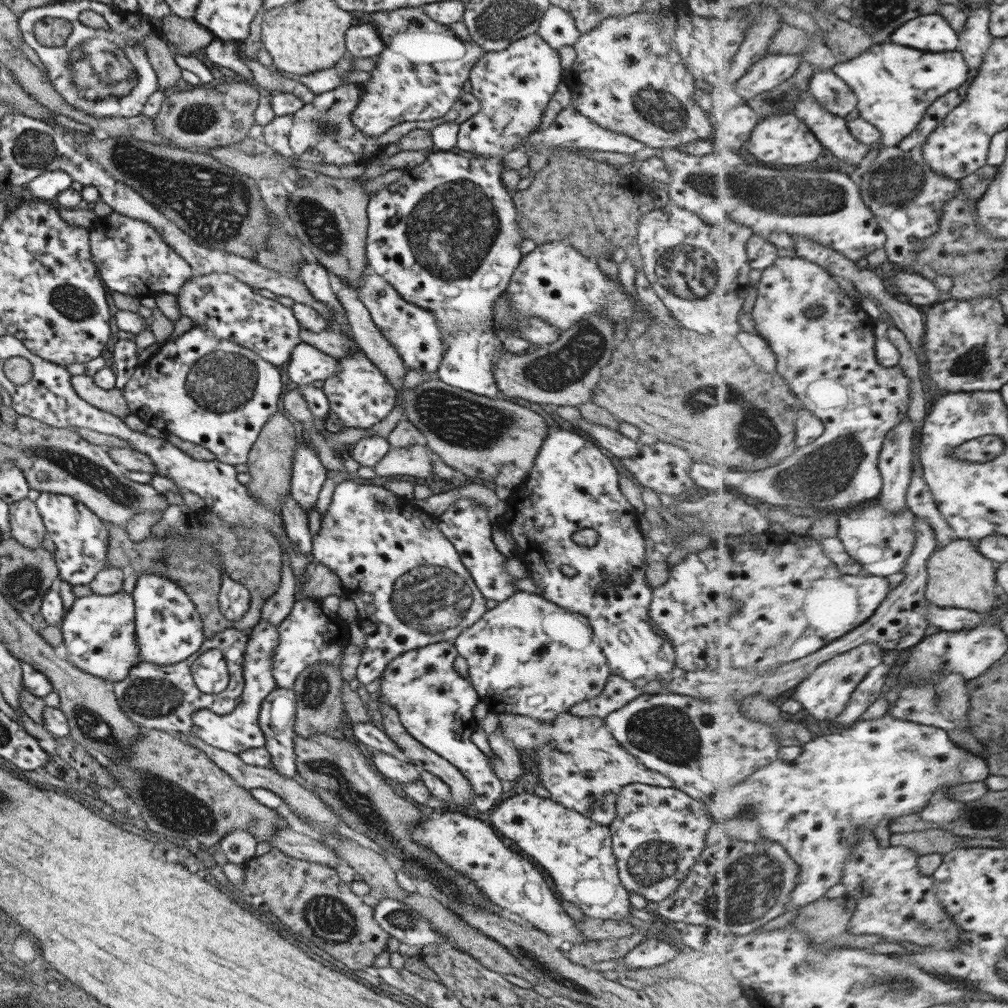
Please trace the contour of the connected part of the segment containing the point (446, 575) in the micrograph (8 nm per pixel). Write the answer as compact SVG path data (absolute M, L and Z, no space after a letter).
M352 480L340 481L335 487L328 512L324 517L321 517L319 533L312 536L311 554L314 555L319 564L324 564L326 568L330 568L338 574L342 581L343 595L356 604L359 612L357 618L360 623L364 624L363 631L366 638L365 650L361 653L361 662L357 669L356 678L364 685L370 684L370 682L374 682L376 678L380 677L382 672L386 670L386 666L403 652L421 649L437 642L454 641L465 628L480 620L487 611L487 600L484 599L484 596L476 587L469 570L464 567L458 552L454 549L454 545L440 531L438 517L430 512L423 511L420 507L416 508L412 501L395 495L382 485L364 485Z

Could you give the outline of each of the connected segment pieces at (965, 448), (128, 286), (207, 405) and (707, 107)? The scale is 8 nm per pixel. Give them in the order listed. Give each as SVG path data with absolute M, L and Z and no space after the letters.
M986 434L956 447L952 457L972 463L987 463L998 458L1005 451L1005 442L994 434Z
M115 211L106 217L96 217L89 228L90 246L98 274L103 284L112 292L130 294L138 298L155 296L155 293L178 294L182 285L194 275L193 268L171 246L164 242L163 236L145 220L130 218Z
M194 326L191 330L188 330L188 332L184 332L184 334L176 339L166 343L154 357L136 366L130 380L122 384L121 387L129 411L131 414L138 416L140 420L143 420L147 426L154 426L154 428L163 430L165 433L174 434L174 436L178 436L178 438L182 438L182 440L186 440L186 442L204 446L204 448L208 448L210 452L213 452L219 461L235 466L247 462L249 450L259 437L262 428L264 428L264 425L269 421L269 418L272 418L275 412L278 411L278 400L280 400L279 396L282 394L282 378L280 377L279 367L270 364L270 362L266 362L266 360L253 350L244 348L239 344L234 344L229 340L218 340L215 336L211 336L208 331Z
M635 12L609 16L590 32L580 35L573 46L577 58L567 82L572 92L571 106L606 130L626 134L649 147L687 147L690 142L703 143L712 138L714 106L711 97L698 85L674 45L666 41L657 25L655 12Z

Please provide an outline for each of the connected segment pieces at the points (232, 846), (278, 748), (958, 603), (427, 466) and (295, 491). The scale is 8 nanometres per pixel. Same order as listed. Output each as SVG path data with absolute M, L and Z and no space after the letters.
M231 830L219 842L217 849L221 851L232 864L245 864L255 856L259 841L245 830Z
M277 686L265 698L259 712L259 723L265 734L266 750L271 754L272 768L282 776L295 778L297 758L294 752L297 700L292 688Z
M958 539L950 546L942 547L928 562L928 599L933 605L942 608L972 609L981 613L990 613L998 607L994 602L998 598L998 566L996 561L982 554L977 542Z
M423 442L406 448L392 448L373 467L377 476L396 476L408 474L418 479L432 476L432 456Z
M306 441L297 443L293 458L290 495L306 513L316 505L318 493L327 478L326 471Z

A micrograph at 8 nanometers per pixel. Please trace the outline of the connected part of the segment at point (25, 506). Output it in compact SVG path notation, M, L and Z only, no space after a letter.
M28 497L9 505L10 536L30 549L38 549L47 535L35 502Z

